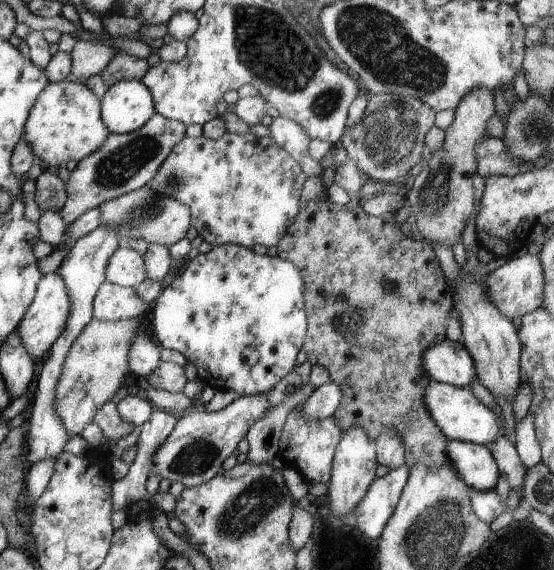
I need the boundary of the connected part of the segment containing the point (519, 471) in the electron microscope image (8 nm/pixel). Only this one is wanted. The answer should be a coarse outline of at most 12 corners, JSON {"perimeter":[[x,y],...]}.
{"perimeter":[[500,435],[488,445],[498,470],[522,498],[527,465]]}

